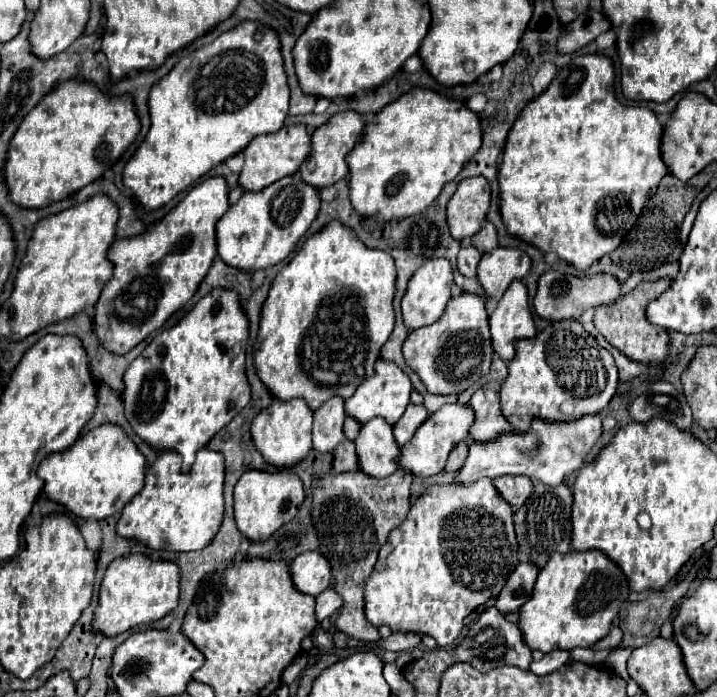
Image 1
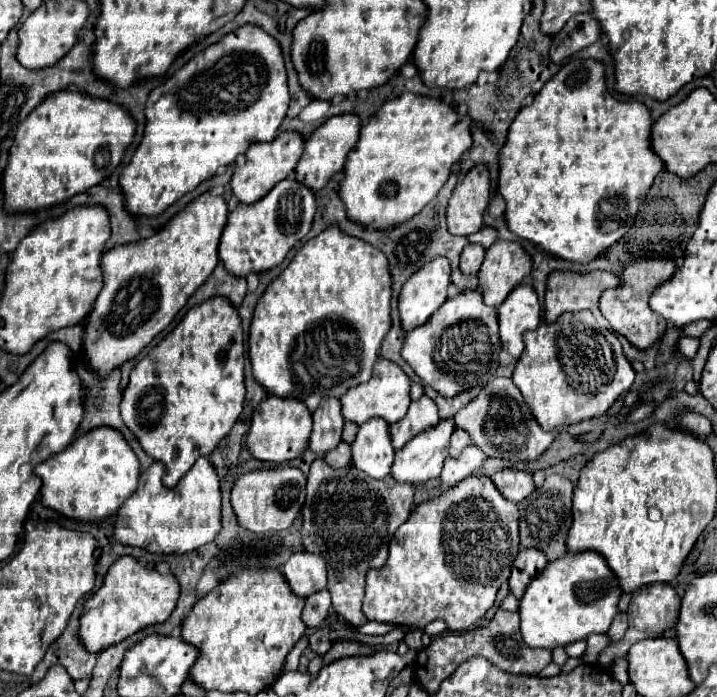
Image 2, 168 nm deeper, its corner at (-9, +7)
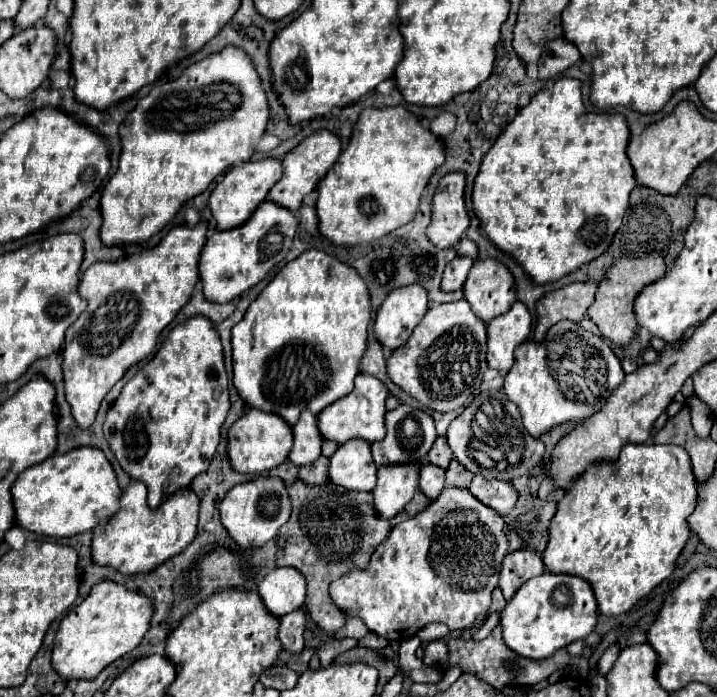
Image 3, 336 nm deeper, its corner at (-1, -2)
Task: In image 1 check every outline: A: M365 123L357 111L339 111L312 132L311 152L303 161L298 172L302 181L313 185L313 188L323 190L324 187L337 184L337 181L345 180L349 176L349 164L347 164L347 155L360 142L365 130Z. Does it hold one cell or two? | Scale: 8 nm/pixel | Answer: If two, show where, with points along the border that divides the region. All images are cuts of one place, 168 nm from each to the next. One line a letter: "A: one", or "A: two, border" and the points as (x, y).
A: one

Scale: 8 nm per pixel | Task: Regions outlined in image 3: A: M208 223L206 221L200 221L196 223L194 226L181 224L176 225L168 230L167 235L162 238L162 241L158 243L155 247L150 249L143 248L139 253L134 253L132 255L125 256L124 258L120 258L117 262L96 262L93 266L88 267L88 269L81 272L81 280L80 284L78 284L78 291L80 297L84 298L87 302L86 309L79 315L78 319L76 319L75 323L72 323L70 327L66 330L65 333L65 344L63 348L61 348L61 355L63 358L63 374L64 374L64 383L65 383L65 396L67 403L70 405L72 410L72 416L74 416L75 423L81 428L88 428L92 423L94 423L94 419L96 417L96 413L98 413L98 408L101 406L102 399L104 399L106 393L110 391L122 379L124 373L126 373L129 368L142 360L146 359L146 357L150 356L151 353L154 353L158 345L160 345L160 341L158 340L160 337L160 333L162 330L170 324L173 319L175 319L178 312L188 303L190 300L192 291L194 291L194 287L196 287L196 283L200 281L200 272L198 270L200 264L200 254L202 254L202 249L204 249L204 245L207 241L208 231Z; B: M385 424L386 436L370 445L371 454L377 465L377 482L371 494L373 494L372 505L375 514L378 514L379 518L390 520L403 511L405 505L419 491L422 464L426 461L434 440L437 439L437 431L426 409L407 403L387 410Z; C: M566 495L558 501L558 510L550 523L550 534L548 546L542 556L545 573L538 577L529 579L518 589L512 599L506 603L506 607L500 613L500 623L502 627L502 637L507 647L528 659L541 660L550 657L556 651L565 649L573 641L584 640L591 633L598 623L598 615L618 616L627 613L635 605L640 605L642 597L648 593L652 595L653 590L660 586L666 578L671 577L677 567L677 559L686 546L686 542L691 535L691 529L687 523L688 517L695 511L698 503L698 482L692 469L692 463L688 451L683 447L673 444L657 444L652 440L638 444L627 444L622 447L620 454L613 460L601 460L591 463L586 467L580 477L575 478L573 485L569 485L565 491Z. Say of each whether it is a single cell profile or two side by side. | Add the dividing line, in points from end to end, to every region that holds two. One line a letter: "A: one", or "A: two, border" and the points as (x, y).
A: one
B: two, border (423, 462), (415, 461), (408, 464), (381, 465), (377, 467)
C: two, border (546, 568), (549, 572), (573, 574), (584, 578), (591, 586), (599, 613)

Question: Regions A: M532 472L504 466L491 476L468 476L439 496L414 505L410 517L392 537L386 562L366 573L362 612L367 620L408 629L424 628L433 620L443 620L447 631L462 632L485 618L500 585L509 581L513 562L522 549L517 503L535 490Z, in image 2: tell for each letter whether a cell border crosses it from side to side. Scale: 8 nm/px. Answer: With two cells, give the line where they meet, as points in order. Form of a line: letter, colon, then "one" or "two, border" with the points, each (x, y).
A: two, border (489, 476), (497, 491), (505, 499), (516, 503)

